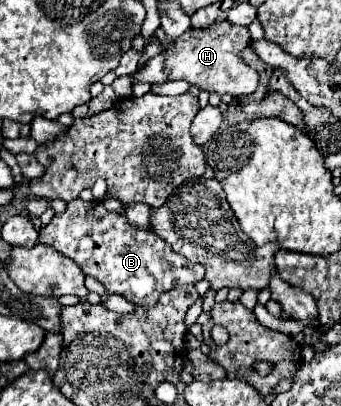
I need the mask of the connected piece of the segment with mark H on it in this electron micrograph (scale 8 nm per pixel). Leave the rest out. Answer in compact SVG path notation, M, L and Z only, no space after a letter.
M227 20L213 24L211 28L189 28L181 38L175 40L171 50L163 50L159 56L147 60L133 76L133 84L149 82L149 84L165 84L173 80L185 80L189 84L197 84L201 90L243 96L251 94L257 88L257 72L245 64L241 58L243 48L251 42L249 30L245 26L229 24Z

